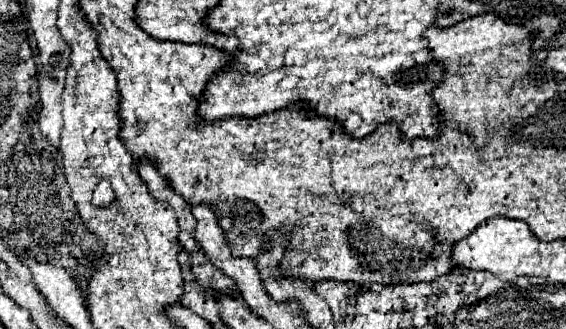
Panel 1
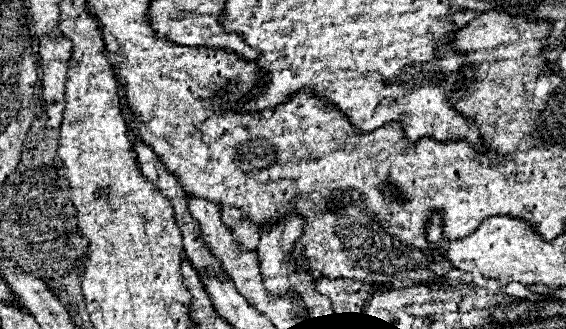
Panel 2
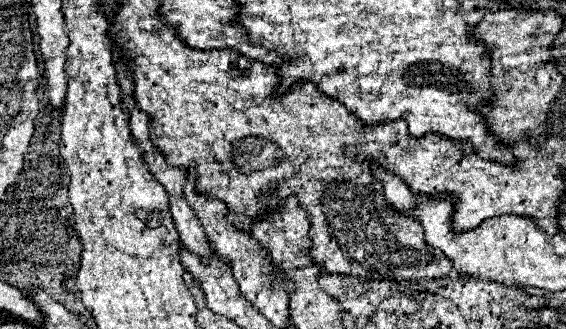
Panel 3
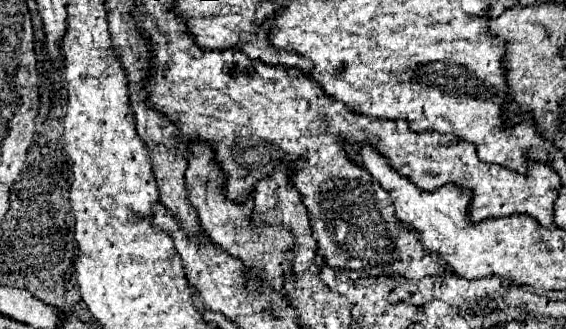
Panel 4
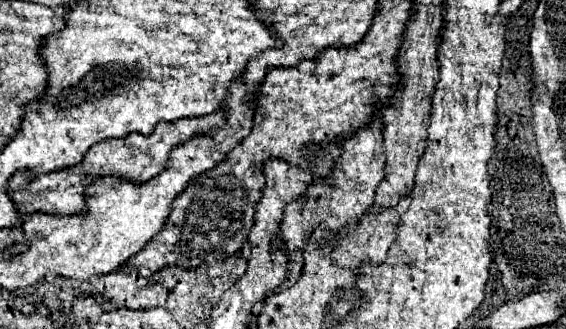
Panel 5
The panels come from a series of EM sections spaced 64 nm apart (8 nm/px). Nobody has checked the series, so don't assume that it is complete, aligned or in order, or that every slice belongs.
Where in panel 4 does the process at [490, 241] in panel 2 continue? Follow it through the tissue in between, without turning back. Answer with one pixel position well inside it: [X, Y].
[517, 248]

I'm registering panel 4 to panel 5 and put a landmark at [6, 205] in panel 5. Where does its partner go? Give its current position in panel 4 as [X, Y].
[559, 205]

